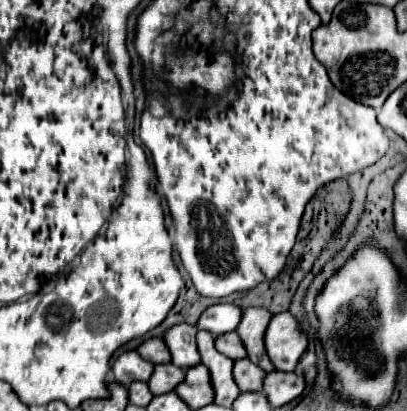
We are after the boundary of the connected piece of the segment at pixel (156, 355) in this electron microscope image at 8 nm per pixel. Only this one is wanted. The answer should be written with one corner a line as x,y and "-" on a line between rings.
151,337
151,339
147,339
147,341
143,341
139,347
137,347
137,353
143,357
143,359
147,359
147,361
151,361
151,363
169,363
171,359
171,355
169,355
169,349
167,349
167,345
163,343
163,339
159,339
159,337

